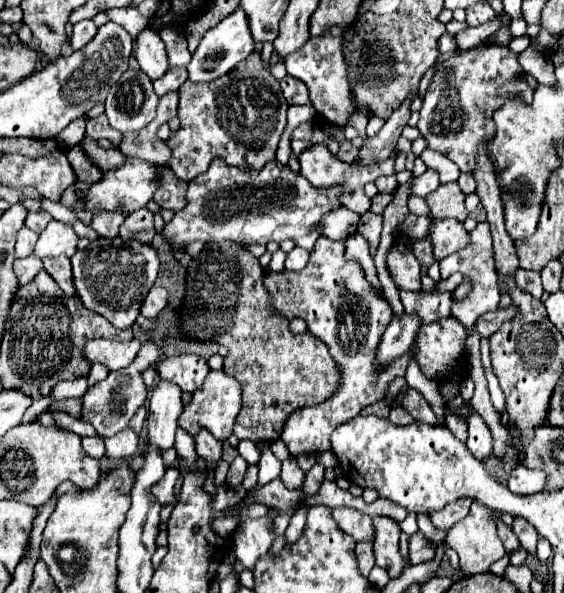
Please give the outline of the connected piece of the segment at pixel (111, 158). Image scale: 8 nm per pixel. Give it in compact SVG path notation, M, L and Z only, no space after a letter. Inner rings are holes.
M84 139L80 145L86 145L86 149L90 149L90 157L94 157L94 161L98 161L98 167L102 171L106 169L116 169L118 165L122 165L122 153L118 149L102 149L98 147L98 143L94 139Z

